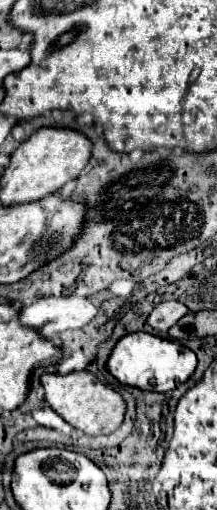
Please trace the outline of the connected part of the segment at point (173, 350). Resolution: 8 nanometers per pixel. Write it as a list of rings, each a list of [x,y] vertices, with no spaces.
[[[151,333],[125,335],[123,339],[119,339],[119,343],[115,345],[107,361],[107,369],[121,383],[139,387],[143,391],[157,391],[157,393],[173,391],[177,385],[191,379],[191,375],[195,373],[195,367],[197,367],[197,355],[191,349]]]

